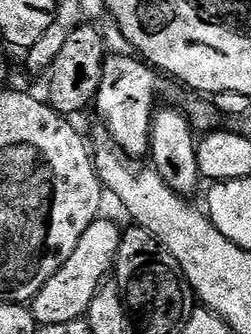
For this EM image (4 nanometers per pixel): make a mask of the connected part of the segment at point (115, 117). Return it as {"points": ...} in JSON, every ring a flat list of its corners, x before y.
{"points":[[105,55,102,86,98,86,94,108,95,111,100,111,101,122,112,131,113,138,117,140,113,141,129,157,147,157,152,147,152,117,158,111,156,100,170,95,173,85,151,64,132,56]]}

